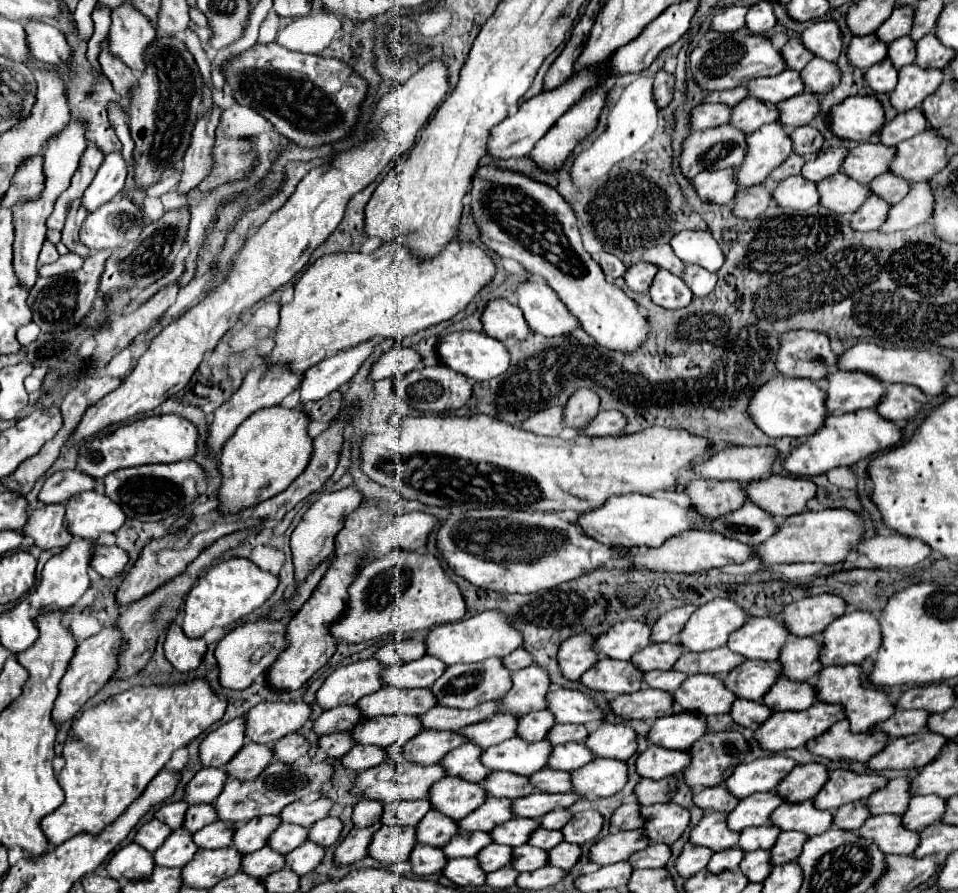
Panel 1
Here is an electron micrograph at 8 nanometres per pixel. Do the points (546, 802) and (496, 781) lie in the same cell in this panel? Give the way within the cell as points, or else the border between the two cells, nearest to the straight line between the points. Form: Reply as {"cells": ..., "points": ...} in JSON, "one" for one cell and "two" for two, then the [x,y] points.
{"cells":"two","points":[[513,801],[518,800],[519,798],[524,798],[526,795],[534,794],[538,791]]}

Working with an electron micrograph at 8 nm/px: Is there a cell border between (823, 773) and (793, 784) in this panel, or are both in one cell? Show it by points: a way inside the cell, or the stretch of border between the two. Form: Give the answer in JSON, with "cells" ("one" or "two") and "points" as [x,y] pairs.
{"cells":"one","points":[[804,771]]}

